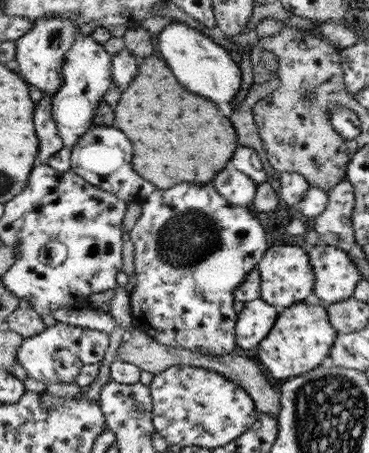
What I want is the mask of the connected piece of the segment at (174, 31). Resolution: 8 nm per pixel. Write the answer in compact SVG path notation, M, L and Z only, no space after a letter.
M173 21L161 30L157 35L157 46L173 74L181 78L181 86L217 104L233 106L235 94L239 92L241 86L241 69L239 69L237 57L231 57L230 53L221 45L217 45L209 37L205 37L201 31L181 21Z

